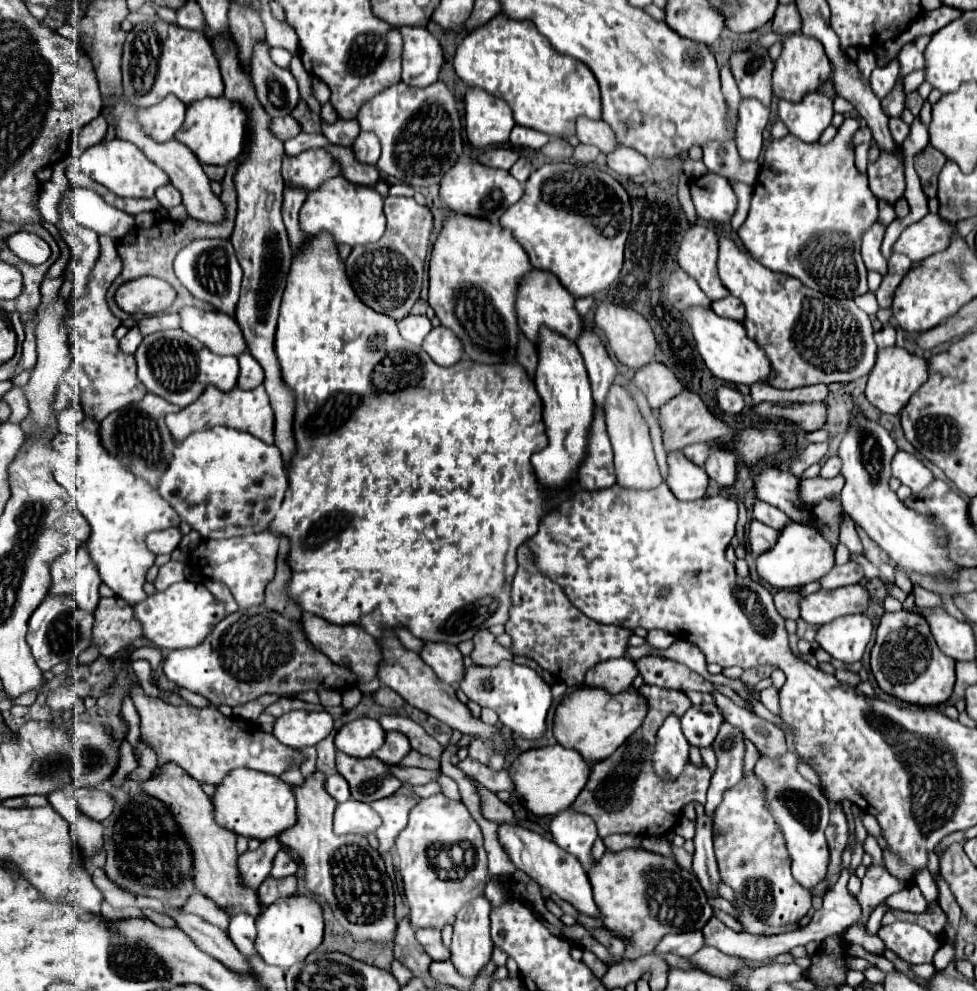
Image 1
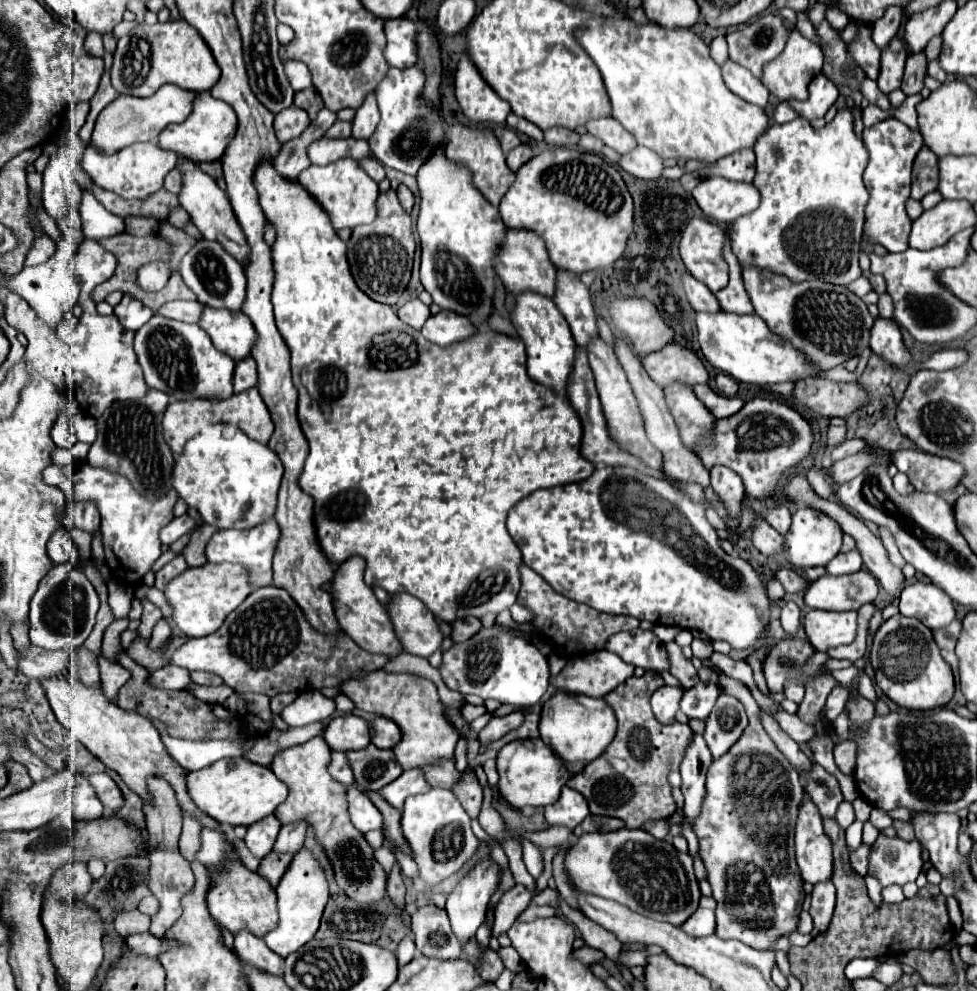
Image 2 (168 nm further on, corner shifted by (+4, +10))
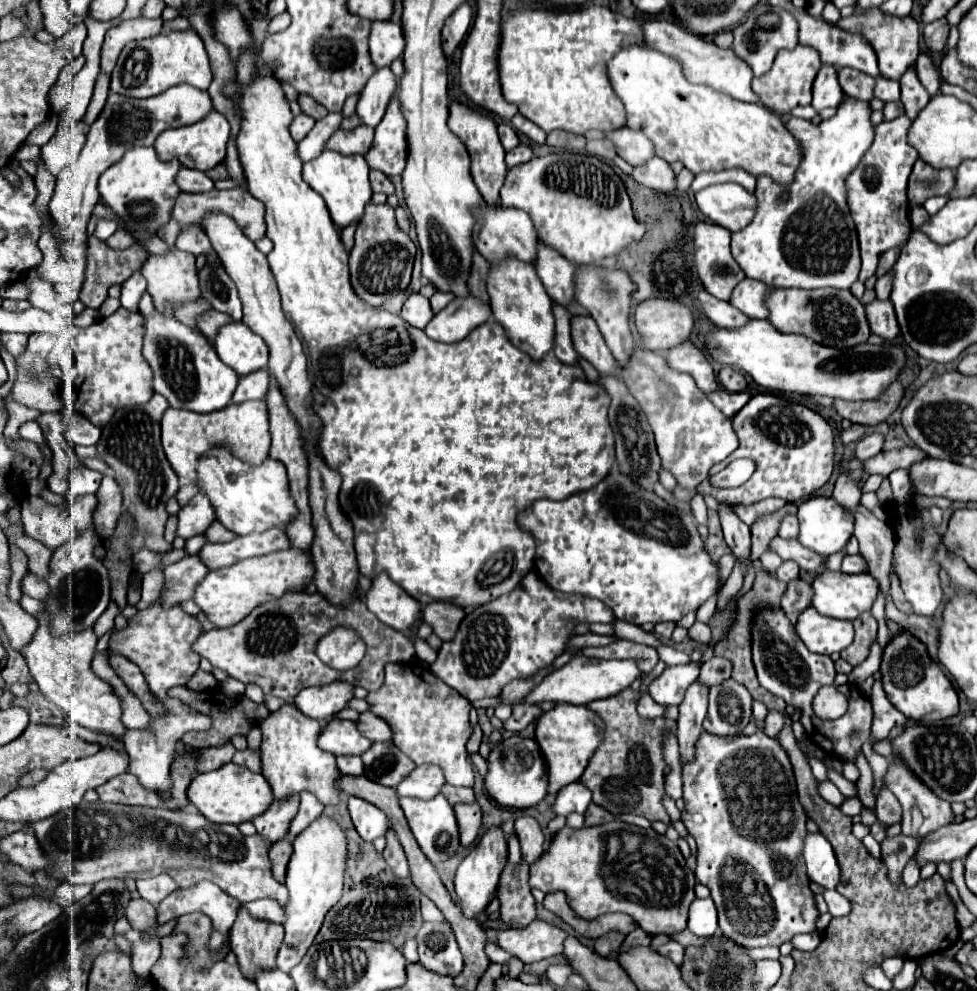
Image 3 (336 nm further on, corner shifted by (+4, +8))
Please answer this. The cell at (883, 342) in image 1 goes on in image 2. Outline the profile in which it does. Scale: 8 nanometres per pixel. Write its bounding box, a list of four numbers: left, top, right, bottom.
[878,292,894,318]

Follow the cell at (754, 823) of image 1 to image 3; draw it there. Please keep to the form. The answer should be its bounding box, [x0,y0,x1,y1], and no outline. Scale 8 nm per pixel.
[682,720,818,948]

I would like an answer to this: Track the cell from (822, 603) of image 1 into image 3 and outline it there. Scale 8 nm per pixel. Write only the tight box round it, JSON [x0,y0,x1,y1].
[812,570,878,620]

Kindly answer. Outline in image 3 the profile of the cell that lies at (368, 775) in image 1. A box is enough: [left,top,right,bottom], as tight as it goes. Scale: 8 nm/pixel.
[362,742,414,786]

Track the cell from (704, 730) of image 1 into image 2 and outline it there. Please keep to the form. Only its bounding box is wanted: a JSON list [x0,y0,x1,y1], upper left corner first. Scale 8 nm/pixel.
[680,680,720,720]

